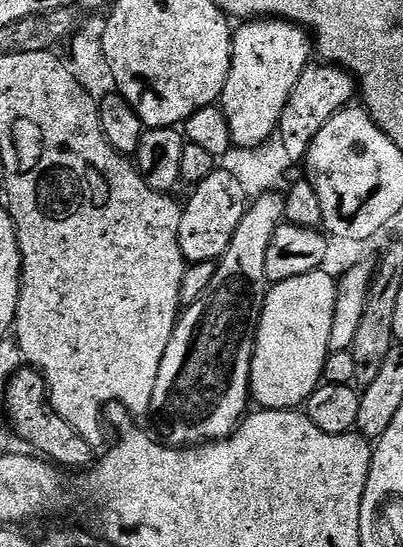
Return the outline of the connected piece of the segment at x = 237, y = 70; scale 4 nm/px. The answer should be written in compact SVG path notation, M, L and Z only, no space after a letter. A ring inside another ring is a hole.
M269 18L247 21L240 27L243 28L234 32L231 41L231 68L221 100L223 112L229 121L231 142L239 149L260 146L269 136L278 132L281 113L289 101L289 93L293 93L293 85L297 85L301 73L313 59L313 43L308 32L294 23Z

